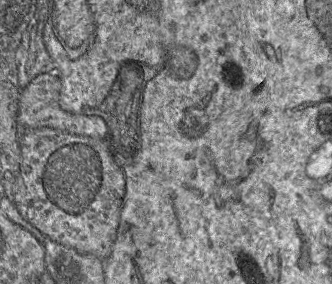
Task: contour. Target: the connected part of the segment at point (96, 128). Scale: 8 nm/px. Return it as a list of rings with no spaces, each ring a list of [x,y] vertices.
[[[57,73],[37,75],[25,88],[19,97],[19,122],[27,129],[49,127],[75,135],[88,136],[106,140],[108,128],[106,121],[99,116],[73,114],[60,106],[61,79]]]

